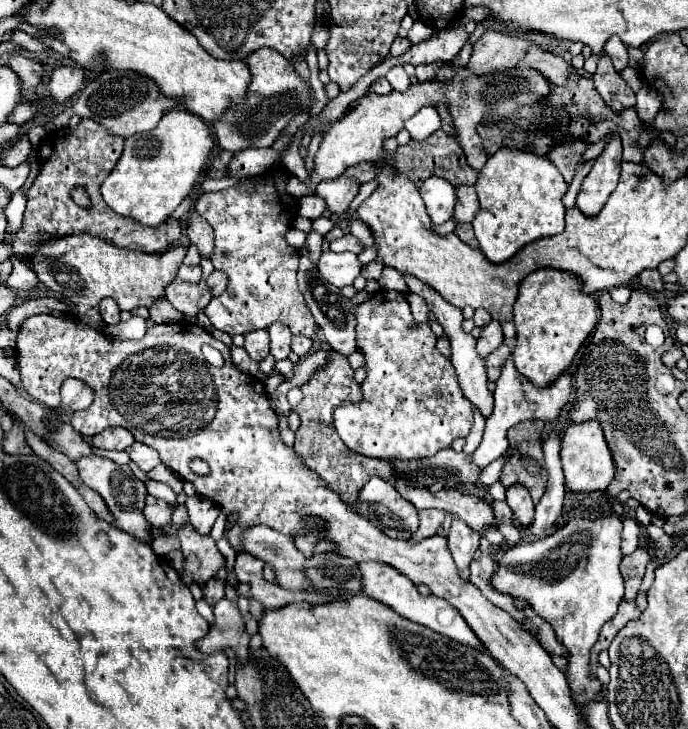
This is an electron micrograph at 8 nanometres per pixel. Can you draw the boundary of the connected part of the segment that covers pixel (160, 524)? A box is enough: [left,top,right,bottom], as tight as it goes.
[145,496,173,528]

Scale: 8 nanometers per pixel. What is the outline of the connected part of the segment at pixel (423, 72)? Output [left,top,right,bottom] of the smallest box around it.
[415,64,441,82]

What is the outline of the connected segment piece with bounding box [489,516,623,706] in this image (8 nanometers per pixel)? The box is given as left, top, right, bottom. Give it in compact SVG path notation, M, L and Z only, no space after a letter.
M603 516L597 520L587 520L587 518L571 520L553 536L511 546L505 552L505 556L497 562L497 570L489 578L491 586L497 592L527 602L537 616L541 616L545 622L553 626L557 640L567 648L569 664L565 670L565 678L569 682L571 696L579 706L587 706L589 702L599 700L597 694L603 688L603 684L591 674L589 650L597 642L601 626L617 614L617 606L623 600L623 578L619 574L621 530L623 530L623 522L617 516Z

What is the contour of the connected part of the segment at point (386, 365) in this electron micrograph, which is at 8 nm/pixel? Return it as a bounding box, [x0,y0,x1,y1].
[335,290,473,460]

